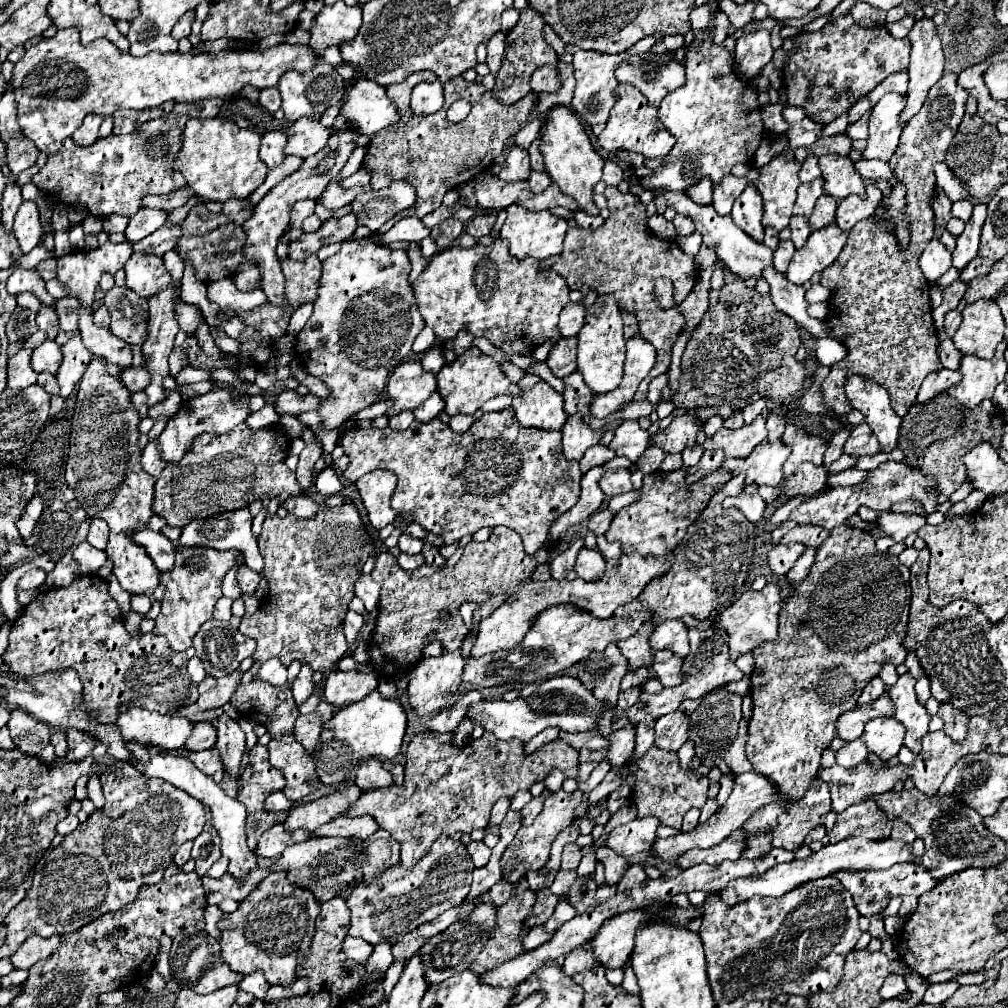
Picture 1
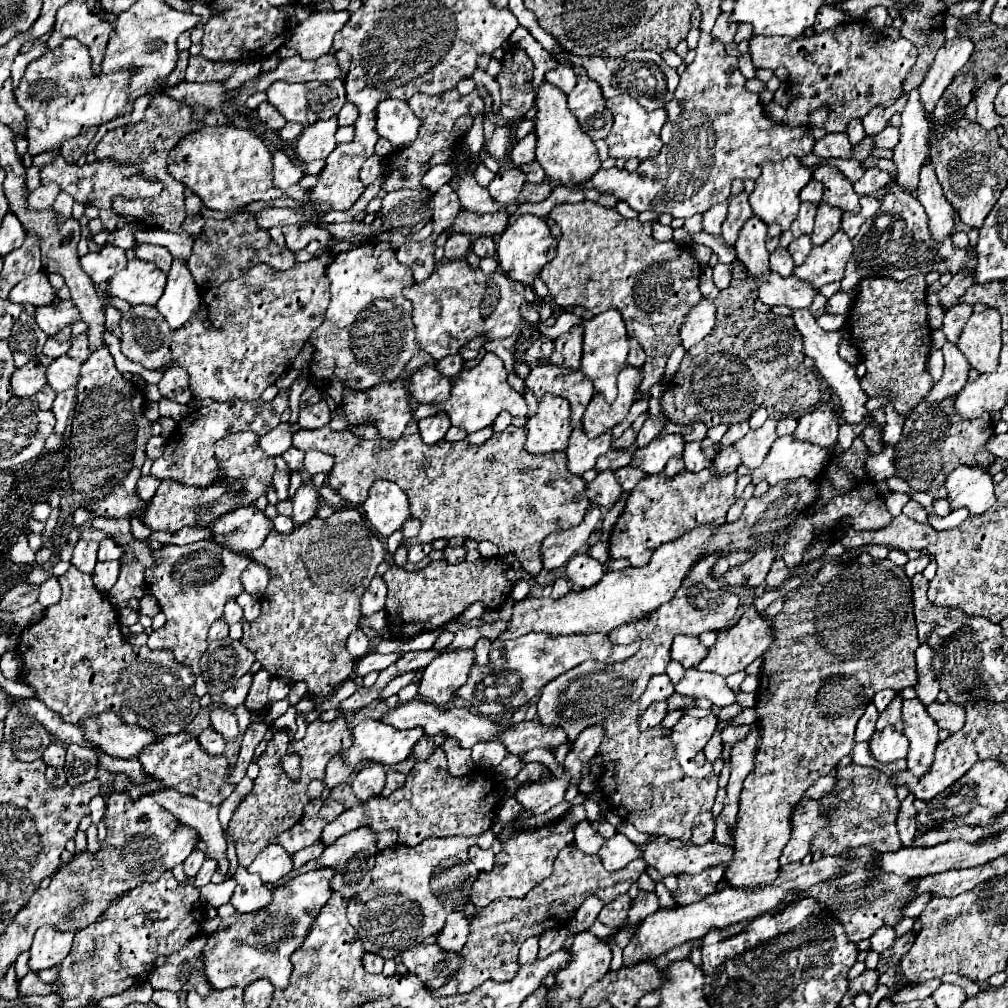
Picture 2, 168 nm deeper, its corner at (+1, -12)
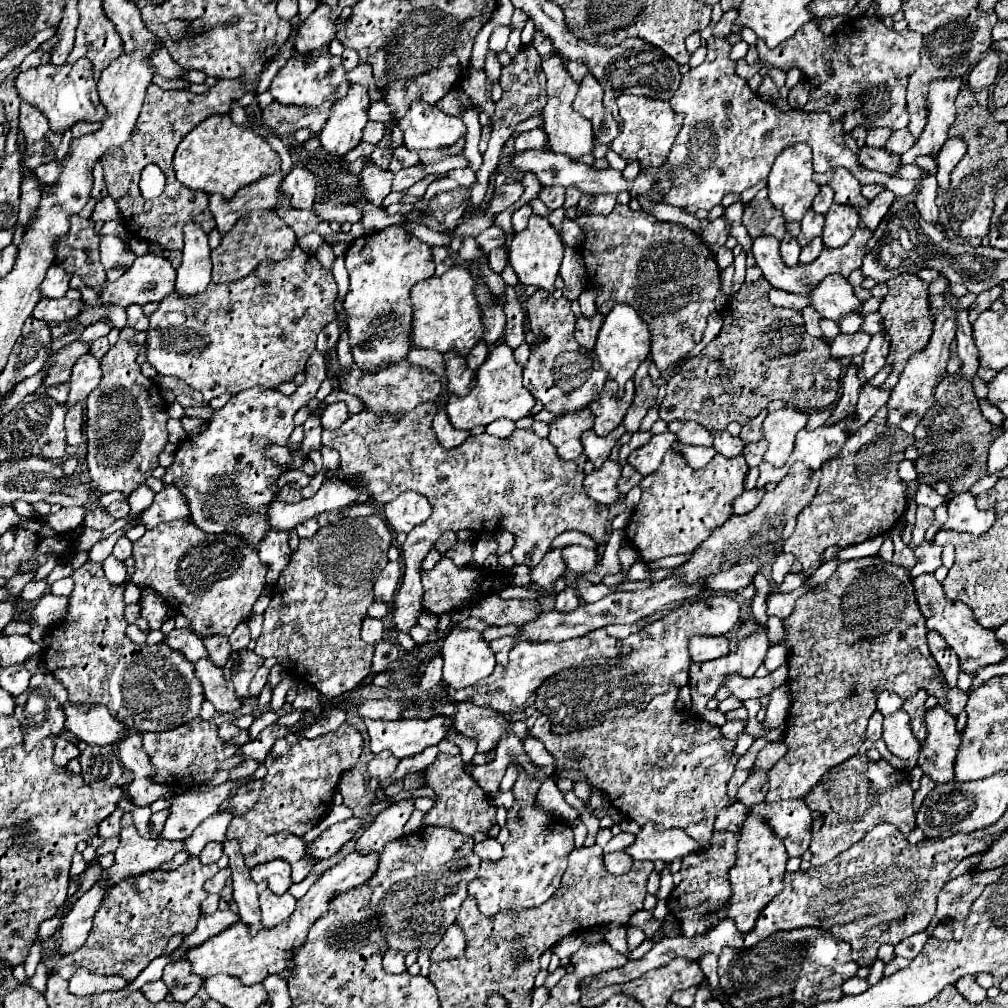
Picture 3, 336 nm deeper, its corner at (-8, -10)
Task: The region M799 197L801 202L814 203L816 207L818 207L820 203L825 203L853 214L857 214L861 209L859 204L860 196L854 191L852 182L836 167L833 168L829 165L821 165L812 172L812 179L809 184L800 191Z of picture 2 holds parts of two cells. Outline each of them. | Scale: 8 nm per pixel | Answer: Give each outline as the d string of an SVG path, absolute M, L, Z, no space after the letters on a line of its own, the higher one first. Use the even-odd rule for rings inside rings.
M819 166L812 172L812 179L823 185L821 203L829 204L843 211L857 214L860 212L858 193L854 191L852 182L836 167Z
M810 180L809 184L800 191L799 197L801 202L814 203L818 207L823 197L823 185L817 180Z

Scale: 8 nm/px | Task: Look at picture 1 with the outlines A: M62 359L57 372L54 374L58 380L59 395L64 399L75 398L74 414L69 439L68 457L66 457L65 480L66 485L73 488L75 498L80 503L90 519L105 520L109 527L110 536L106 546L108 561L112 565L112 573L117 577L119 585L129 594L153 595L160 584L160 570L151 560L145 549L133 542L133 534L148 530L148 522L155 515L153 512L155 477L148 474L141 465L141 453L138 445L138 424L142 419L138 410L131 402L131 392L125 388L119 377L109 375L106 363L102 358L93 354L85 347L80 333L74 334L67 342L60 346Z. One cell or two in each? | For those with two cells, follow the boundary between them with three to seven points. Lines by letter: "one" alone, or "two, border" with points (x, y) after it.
A: two, border (93, 357), (84, 369), (74, 394)

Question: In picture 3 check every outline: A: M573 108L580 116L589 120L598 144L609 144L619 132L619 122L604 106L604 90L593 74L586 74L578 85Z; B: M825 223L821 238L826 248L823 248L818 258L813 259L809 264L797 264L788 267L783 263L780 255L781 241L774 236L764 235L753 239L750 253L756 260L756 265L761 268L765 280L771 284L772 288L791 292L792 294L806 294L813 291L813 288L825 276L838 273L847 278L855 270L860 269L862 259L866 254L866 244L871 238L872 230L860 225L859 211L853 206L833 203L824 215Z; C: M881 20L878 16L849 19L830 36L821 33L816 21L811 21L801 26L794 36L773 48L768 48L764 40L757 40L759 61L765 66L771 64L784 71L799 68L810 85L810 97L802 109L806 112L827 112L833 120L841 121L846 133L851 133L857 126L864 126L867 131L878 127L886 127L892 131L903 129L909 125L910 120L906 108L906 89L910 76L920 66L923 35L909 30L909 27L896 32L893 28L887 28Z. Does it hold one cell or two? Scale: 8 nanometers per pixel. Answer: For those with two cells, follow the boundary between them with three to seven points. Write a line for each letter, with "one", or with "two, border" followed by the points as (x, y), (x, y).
A: one
B: two, border (860, 226), (839, 247), (826, 248)
C: one

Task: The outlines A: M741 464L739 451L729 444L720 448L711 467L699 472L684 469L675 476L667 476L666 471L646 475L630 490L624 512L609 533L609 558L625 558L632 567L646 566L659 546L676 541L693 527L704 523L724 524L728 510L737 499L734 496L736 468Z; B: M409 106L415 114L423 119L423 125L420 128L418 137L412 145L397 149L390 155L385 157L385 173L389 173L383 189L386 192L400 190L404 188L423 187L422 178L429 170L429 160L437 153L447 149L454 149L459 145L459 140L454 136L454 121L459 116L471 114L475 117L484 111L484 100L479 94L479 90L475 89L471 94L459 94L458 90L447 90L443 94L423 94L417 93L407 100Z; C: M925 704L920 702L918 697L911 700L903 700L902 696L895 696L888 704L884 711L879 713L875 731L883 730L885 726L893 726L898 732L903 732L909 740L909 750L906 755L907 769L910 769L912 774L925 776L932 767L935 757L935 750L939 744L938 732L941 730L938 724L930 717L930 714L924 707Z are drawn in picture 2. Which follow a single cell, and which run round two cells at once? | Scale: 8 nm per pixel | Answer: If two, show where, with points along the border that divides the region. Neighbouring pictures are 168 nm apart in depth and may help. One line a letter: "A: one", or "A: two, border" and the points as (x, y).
A: two, border (710, 467), (719, 475), (731, 471), (735, 472)
B: one
C: two, border (903, 700), (901, 705), (903, 731)

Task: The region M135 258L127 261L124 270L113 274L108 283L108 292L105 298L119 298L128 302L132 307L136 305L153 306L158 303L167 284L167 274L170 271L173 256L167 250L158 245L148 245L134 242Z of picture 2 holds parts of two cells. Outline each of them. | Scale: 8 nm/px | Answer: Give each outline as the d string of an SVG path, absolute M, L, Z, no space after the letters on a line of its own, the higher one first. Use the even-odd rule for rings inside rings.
M135 241L133 249L135 258L143 260L143 262L153 262L153 264L156 264L158 269L162 270L164 274L168 274L170 271L173 256L167 248Z
M138 258L127 261L124 270L113 274L108 283L105 298L119 298L136 305L153 306L158 303L167 284L167 274L153 262L143 262Z

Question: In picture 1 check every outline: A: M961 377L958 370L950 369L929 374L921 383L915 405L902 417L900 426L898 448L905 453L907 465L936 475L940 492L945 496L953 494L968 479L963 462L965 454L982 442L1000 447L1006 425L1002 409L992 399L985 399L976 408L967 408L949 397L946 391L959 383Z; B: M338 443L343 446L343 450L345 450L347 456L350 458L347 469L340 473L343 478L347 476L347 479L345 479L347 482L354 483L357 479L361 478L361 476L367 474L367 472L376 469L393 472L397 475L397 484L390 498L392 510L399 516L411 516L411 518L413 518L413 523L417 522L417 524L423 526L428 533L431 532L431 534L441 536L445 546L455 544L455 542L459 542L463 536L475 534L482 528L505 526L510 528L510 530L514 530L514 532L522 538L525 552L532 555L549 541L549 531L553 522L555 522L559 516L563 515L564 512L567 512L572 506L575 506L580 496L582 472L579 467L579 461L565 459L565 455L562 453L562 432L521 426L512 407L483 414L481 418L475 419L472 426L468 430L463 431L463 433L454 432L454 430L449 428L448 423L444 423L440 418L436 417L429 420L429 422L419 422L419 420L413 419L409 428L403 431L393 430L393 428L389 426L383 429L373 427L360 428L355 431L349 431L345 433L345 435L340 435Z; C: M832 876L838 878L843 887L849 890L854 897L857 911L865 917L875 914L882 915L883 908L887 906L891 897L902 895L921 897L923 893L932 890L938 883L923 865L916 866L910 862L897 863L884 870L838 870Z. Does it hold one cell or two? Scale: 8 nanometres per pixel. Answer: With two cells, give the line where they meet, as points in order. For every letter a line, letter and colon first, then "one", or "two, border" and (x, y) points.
A: two, border (945, 391), (937, 393), (923, 404), (915, 404)
B: one
C: one

